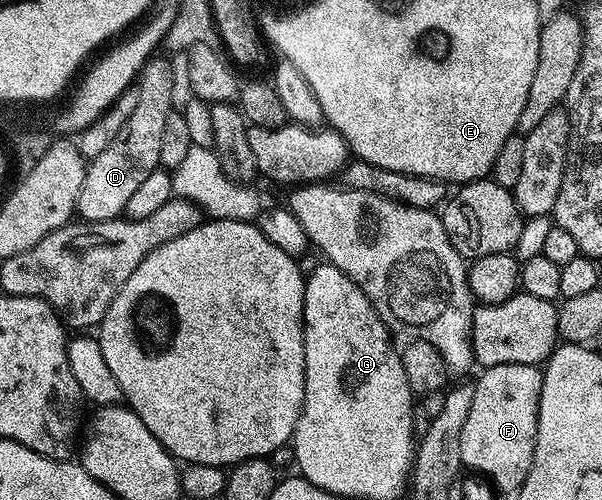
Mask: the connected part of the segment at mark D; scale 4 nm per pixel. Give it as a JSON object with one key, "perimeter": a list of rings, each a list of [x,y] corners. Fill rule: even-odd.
{"perimeter":[[[155,59],[143,68],[142,78],[138,83],[138,105],[135,106],[134,113],[130,113],[130,121],[126,121],[126,125],[118,129],[118,137],[114,137],[114,141],[110,141],[110,145],[87,164],[82,193],[76,202],[81,220],[97,223],[121,216],[131,194],[142,185],[142,181],[146,181],[146,177],[150,177],[150,173],[160,167],[158,148],[162,142],[162,129],[166,129],[166,117],[173,110],[173,64],[164,59]]]}

